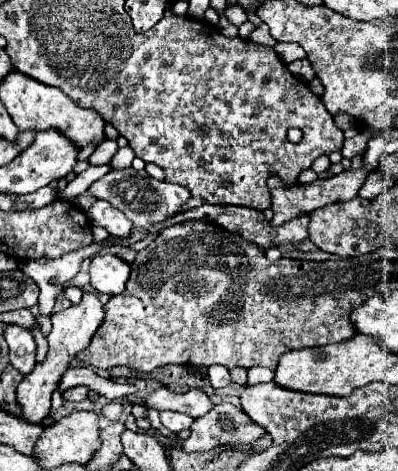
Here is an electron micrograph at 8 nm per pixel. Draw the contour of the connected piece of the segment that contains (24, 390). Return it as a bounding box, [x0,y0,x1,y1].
[17,293,105,425]

